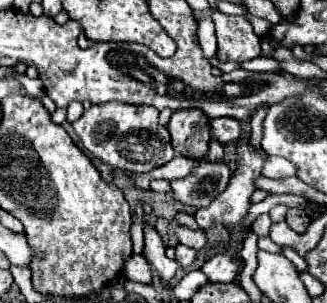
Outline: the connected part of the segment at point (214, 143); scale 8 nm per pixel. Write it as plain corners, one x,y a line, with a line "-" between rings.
211,140
209,143
209,150
207,153
207,160
209,162
221,162
224,157
224,147
218,140

